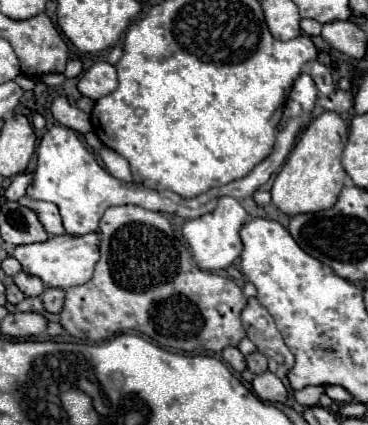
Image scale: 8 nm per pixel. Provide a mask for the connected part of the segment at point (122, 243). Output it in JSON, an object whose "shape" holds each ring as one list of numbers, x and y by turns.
{"shape":[[113,206,105,210,97,232,101,234,101,258,95,266,93,278,83,286,65,290,65,306,59,314,59,324,71,336,99,342,111,338,113,334,135,330,155,340,161,348,181,352,205,350,221,354,227,346,239,346,245,338,241,310,245,308,247,298,243,296,243,290,231,278,199,270,187,246,173,236,173,228,163,214,141,206]]}

